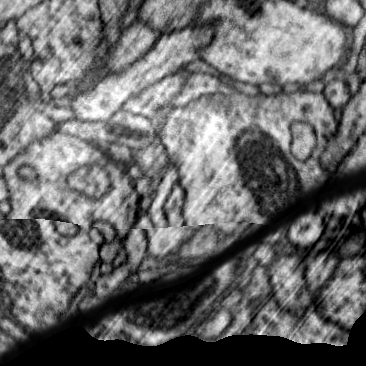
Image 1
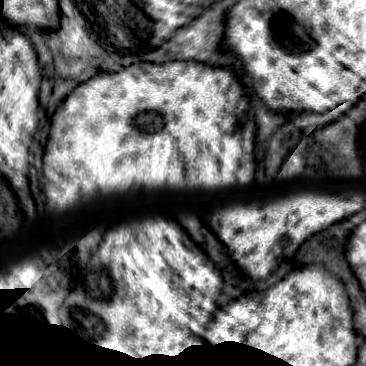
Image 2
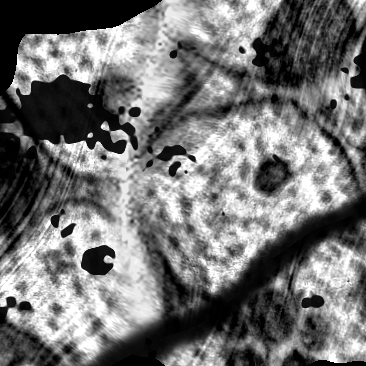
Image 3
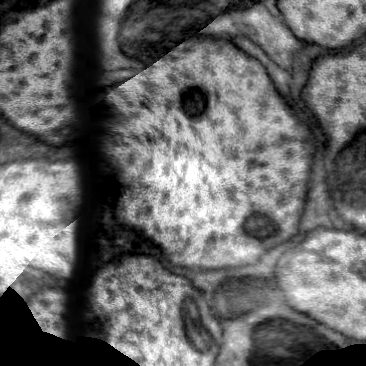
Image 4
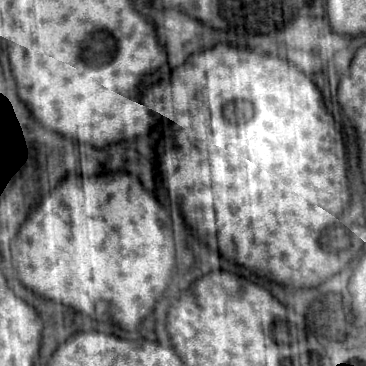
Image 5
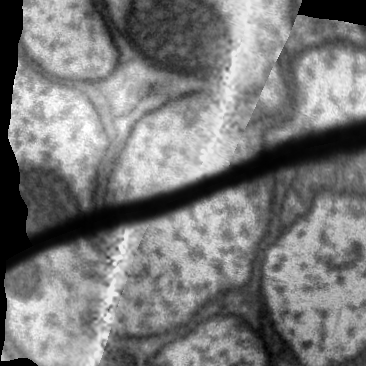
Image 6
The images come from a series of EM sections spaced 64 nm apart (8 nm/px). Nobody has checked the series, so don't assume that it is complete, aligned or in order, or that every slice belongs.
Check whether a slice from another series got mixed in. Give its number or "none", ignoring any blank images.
1

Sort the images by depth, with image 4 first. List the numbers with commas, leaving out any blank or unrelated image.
4, 6, 3, 2, 5

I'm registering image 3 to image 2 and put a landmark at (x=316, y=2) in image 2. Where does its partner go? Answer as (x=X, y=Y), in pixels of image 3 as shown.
(x=93, y=59)

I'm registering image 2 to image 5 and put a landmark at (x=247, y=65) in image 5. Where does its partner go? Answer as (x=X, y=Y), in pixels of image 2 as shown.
(x=128, y=80)

